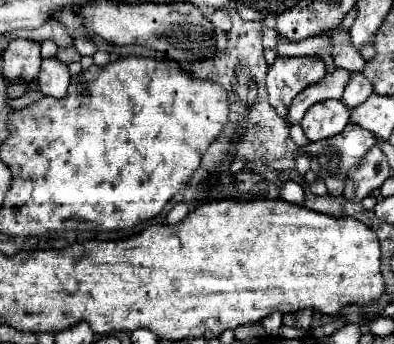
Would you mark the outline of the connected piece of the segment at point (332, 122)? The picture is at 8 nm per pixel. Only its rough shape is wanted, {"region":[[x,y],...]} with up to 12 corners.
{"region":[[321,101],[307,109],[301,127],[315,143],[349,123],[341,101]]}

